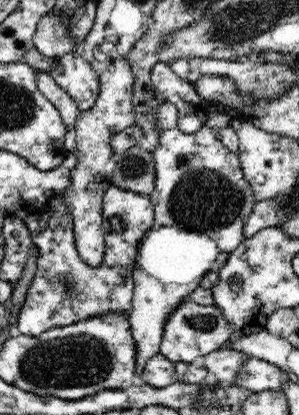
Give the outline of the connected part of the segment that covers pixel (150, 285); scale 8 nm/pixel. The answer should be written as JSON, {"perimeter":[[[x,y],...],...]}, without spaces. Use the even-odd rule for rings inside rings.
{"perimeter":[[[164,102],[160,105],[154,107],[154,118],[156,118],[156,130],[160,132],[158,138],[160,138],[160,143],[158,148],[152,152],[155,165],[155,187],[153,192],[149,195],[152,205],[154,205],[155,218],[152,227],[148,232],[144,234],[143,240],[139,245],[139,252],[137,259],[134,261],[136,267],[134,275],[134,289],[133,289],[133,299],[132,299],[132,311],[128,314],[130,329],[132,332],[132,337],[136,346],[136,376],[142,376],[144,367],[147,362],[158,354],[160,351],[160,344],[163,336],[163,329],[167,317],[172,313],[173,309],[176,309],[184,300],[188,299],[189,295],[200,287],[201,279],[209,271],[219,271],[219,269],[225,264],[227,257],[236,249],[242,241],[245,240],[242,229],[244,229],[244,223],[246,218],[252,213],[255,206],[254,194],[252,194],[252,186],[248,183],[248,180],[244,177],[244,172],[241,168],[241,163],[239,162],[239,156],[236,152],[229,151],[222,143],[221,139],[217,137],[218,130],[220,128],[225,128],[230,124],[232,117],[225,113],[216,113],[209,111],[206,114],[206,122],[204,127],[201,127],[196,133],[187,134],[180,131],[177,126],[177,119],[179,118],[179,111],[174,104]]]}

